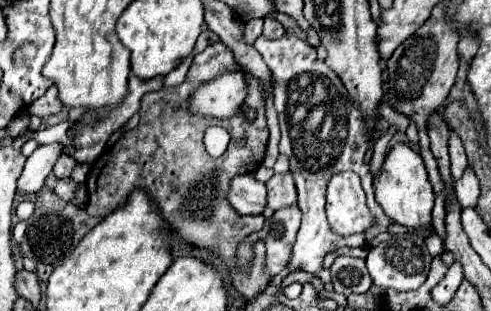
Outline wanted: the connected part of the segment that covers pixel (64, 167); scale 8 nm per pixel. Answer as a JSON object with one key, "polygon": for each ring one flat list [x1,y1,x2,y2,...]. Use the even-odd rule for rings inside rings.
{"polygon":[[62,155,62,159,58,161,58,165,56,165,56,169,54,169,54,175,56,175,58,179,62,179,62,177,70,177,76,165,78,165,78,161,76,161,74,157,70,157,70,155]]}

